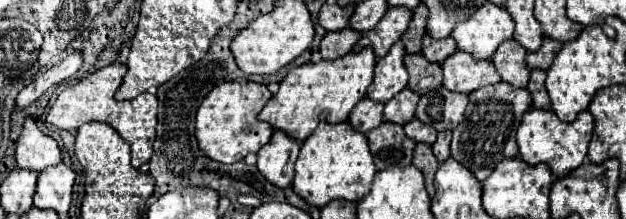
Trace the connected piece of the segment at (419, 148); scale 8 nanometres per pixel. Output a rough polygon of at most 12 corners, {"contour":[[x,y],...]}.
{"contour":[[418,142],[412,164],[422,170],[426,190],[434,196],[434,174],[440,162],[432,146]]}

